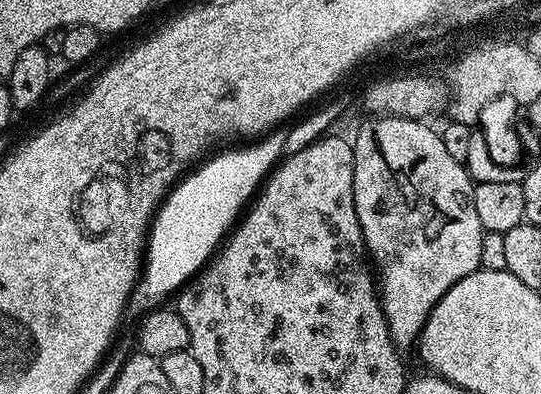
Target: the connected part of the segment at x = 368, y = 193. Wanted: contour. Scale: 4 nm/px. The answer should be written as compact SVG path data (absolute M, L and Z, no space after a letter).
M374 117L373 122L369 122L361 131L357 138L352 139L353 143L353 163L355 164L355 212L359 216L359 228L363 232L366 251L375 267L376 277L379 279L379 297L381 307L385 313L385 319L391 332L391 340L394 346L404 348L404 346L418 345L421 337L421 329L425 326L429 314L439 304L442 296L449 291L452 286L459 284L467 276L471 276L475 271L481 269L481 253L483 252L483 236L486 231L481 229L479 216L475 212L475 200L473 199L473 187L475 185L472 178L469 177L469 171L466 170L464 162L455 160L454 157L446 151L446 145L443 144L440 133L429 127L430 123L425 120L415 118L382 118Z

